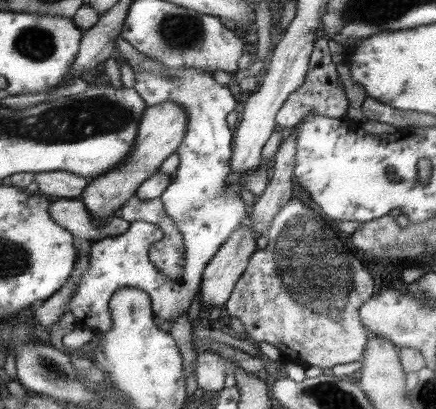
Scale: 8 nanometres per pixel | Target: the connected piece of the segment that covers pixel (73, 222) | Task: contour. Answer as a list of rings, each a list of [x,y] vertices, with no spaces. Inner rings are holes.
[[[62,199],[50,202],[49,214],[60,226],[65,227],[74,239],[101,240],[105,237],[122,235],[128,231],[130,222],[118,217],[111,217],[105,223],[93,223],[84,202],[79,199]]]

